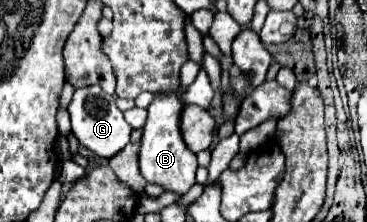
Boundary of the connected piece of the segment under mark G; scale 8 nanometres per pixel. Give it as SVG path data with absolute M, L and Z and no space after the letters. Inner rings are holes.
M87 86L75 90L73 100L69 104L69 114L71 114L71 128L77 140L91 152L95 152L99 158L113 158L119 150L123 150L129 144L129 134L133 128L125 122L123 112L115 106L113 96L105 94L99 86Z

